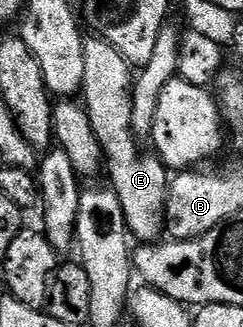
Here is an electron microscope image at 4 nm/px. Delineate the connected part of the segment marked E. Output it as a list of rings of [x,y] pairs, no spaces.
[[[97,37],[83,38],[84,85],[80,92],[81,102],[92,121],[92,133],[100,141],[104,156],[104,169],[109,175],[109,186],[113,187],[120,205],[124,209],[126,224],[131,236],[142,243],[154,245],[163,238],[166,225],[166,193],[170,190],[171,176],[168,168],[157,154],[142,155],[143,148],[134,138],[132,127],[132,97],[134,96],[135,72],[130,62],[108,41]]]

